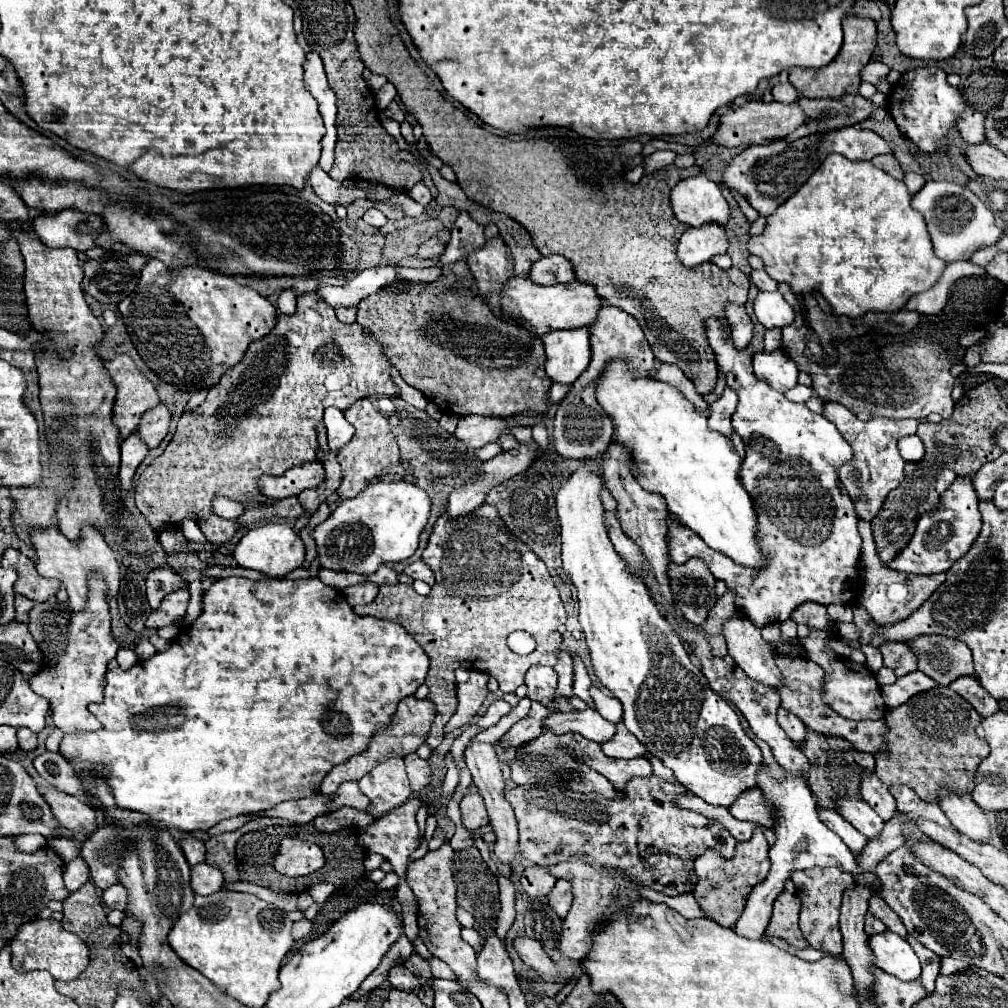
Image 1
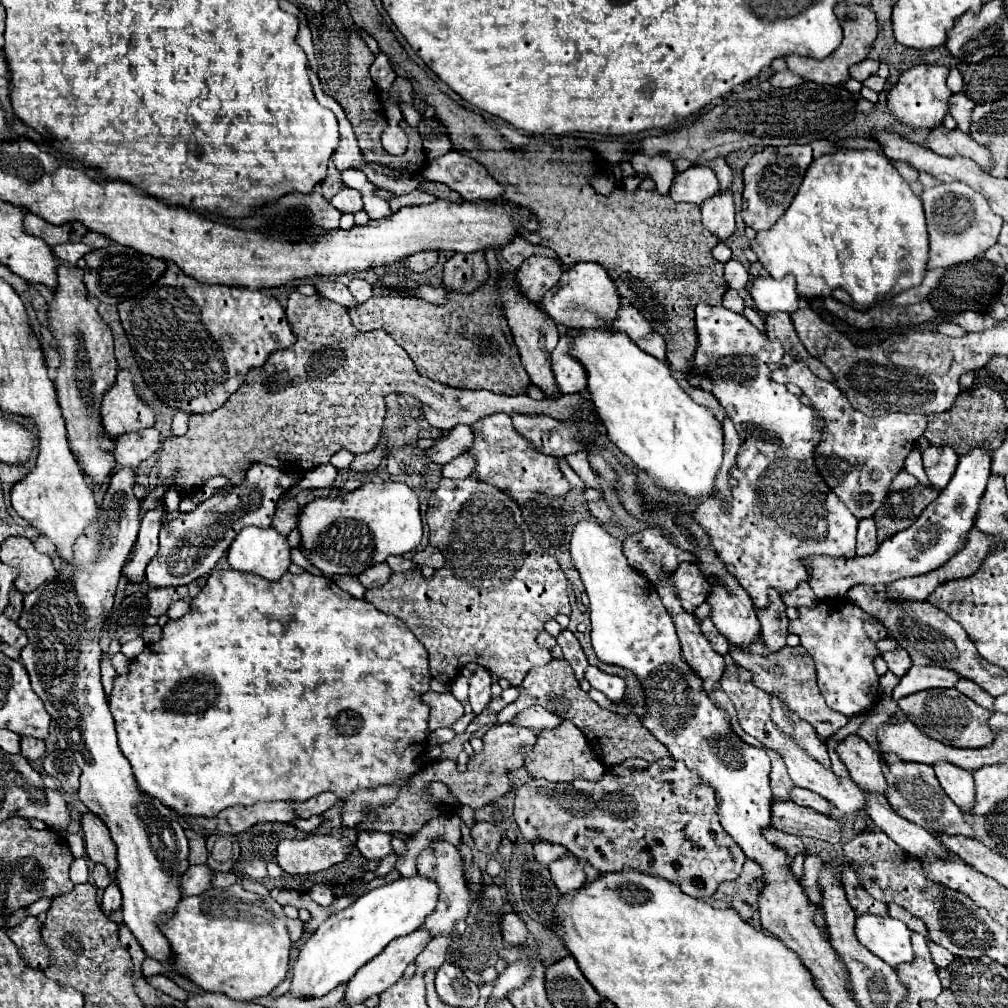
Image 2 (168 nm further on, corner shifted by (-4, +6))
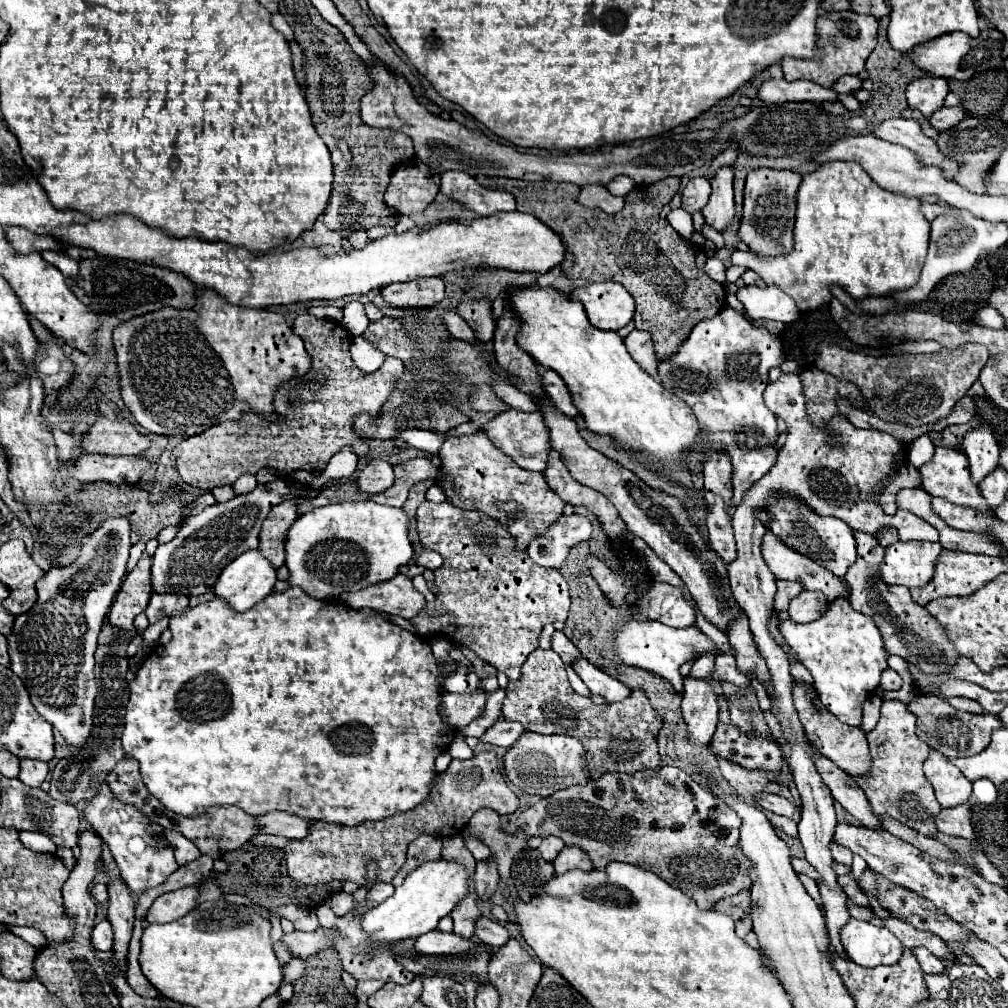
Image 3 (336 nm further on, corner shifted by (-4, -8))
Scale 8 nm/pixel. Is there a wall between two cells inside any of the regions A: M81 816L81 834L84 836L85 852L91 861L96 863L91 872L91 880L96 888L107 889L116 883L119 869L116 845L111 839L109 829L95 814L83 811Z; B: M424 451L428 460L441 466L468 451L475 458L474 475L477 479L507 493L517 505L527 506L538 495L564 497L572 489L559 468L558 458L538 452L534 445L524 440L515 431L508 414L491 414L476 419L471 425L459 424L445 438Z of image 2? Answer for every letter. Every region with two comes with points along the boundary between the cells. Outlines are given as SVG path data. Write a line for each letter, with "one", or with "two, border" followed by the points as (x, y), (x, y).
A: two, border (96, 863), (102, 863), (106, 867), (112, 882)
B: two, border (470, 425), (473, 439), (467, 448), (468, 450)

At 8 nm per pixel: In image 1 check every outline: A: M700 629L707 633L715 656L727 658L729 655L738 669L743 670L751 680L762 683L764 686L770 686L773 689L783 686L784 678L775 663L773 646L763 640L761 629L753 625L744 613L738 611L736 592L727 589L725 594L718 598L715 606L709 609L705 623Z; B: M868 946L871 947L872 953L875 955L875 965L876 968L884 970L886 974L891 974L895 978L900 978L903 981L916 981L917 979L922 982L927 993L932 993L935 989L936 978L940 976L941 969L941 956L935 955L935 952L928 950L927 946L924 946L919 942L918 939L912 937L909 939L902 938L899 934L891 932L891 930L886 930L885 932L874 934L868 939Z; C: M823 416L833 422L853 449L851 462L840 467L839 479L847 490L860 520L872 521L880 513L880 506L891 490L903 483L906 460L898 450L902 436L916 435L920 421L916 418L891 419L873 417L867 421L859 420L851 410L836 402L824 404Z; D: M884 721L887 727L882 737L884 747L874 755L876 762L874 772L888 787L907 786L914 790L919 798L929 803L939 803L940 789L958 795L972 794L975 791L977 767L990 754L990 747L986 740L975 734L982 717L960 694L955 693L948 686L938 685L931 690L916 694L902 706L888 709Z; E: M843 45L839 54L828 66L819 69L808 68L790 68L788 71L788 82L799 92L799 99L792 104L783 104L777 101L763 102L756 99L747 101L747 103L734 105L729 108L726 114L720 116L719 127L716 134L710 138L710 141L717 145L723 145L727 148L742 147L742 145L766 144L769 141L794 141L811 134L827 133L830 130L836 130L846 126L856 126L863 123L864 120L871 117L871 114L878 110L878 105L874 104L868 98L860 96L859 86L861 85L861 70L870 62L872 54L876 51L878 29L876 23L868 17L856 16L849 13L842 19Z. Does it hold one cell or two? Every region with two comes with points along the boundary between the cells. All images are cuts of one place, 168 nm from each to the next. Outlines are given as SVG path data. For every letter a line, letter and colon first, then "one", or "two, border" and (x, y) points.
A: two, border (738, 611), (722, 627), (728, 654)
B: two, border (910, 939), (912, 950), (920, 962), (919, 978)
C: one
D: one
E: two, border (858, 93), (843, 95), (840, 98), (800, 96)

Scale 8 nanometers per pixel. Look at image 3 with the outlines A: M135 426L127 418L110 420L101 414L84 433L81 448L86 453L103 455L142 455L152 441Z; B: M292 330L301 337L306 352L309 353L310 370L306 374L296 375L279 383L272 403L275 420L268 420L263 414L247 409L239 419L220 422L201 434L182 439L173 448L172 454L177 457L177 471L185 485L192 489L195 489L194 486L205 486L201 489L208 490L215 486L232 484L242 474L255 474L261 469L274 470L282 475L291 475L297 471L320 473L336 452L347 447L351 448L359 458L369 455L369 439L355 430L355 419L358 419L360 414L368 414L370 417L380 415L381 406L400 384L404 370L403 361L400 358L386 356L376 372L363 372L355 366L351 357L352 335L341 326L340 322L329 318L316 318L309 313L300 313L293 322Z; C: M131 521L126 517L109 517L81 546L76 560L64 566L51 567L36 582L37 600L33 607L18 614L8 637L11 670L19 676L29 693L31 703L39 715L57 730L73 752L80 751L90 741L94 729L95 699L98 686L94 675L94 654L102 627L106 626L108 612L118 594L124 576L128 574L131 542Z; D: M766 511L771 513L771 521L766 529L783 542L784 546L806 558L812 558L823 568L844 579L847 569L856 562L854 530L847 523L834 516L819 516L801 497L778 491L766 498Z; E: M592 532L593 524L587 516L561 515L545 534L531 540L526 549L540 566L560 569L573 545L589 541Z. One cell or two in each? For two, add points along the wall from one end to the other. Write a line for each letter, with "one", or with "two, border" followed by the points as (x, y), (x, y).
A: one
B: one
C: one
D: one
E: one

